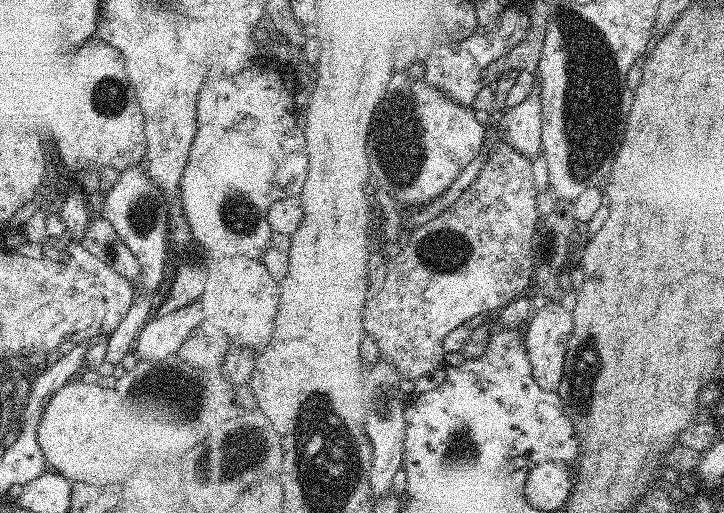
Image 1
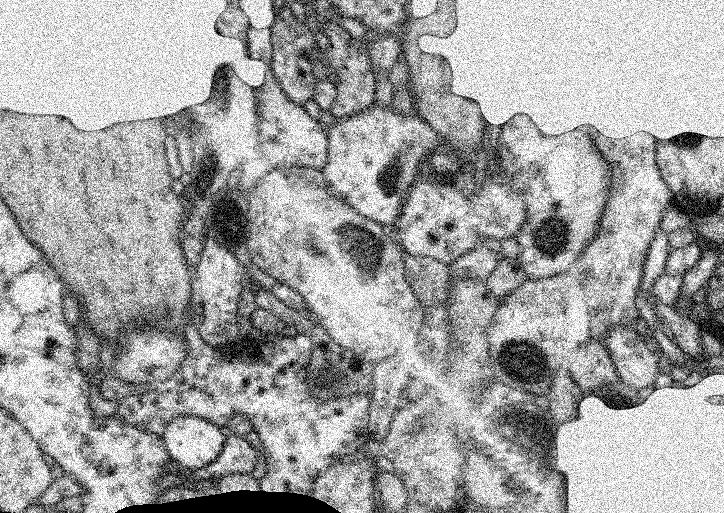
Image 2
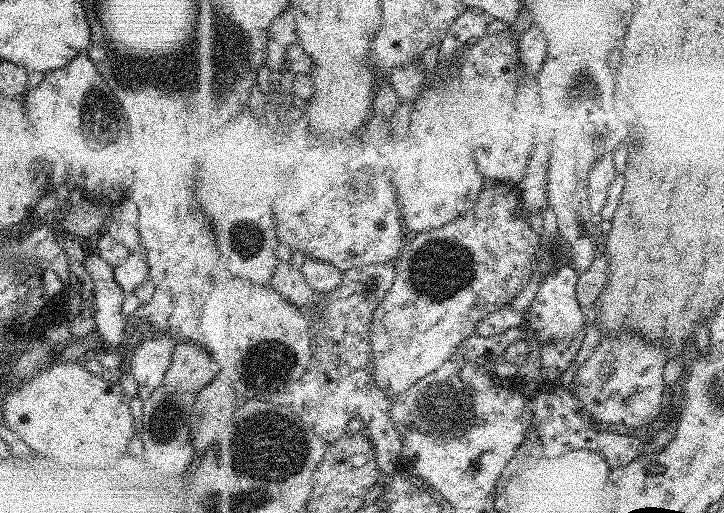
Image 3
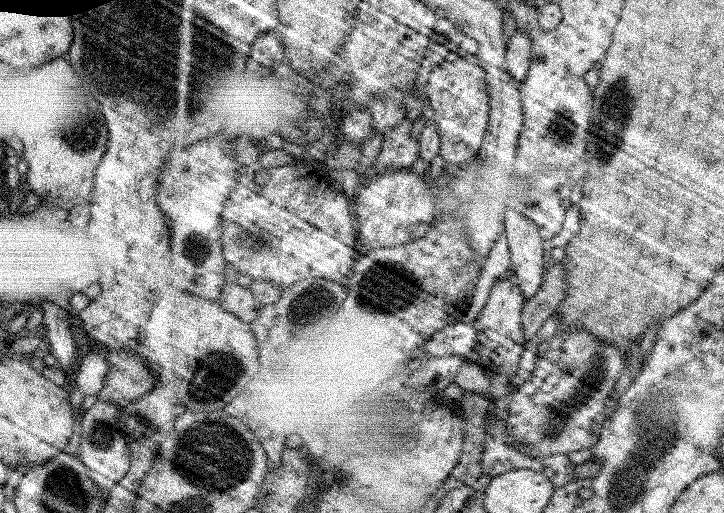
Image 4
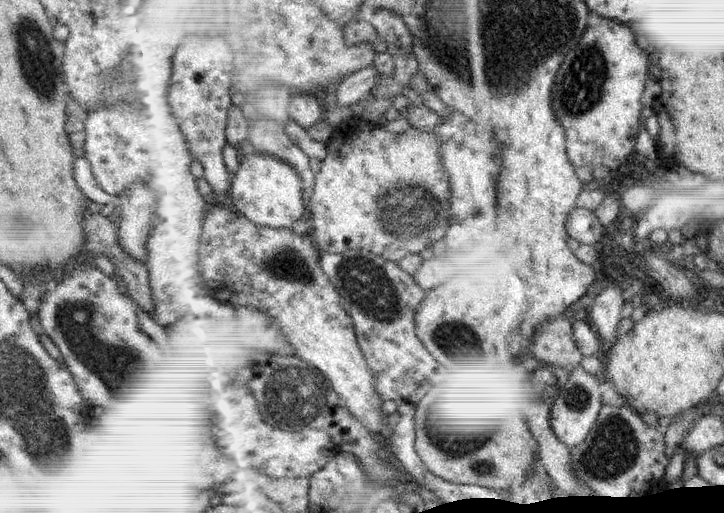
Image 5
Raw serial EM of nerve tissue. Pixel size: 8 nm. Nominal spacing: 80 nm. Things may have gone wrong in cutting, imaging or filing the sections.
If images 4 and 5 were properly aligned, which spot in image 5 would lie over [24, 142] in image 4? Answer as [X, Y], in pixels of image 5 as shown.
[636, 96]

